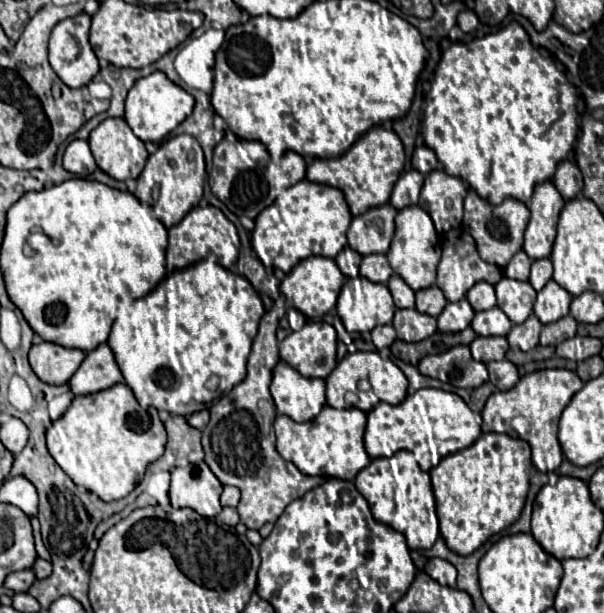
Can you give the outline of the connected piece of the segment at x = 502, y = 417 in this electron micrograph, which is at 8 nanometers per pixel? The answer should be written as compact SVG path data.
M541 369L527 373L519 379L519 383L507 391L495 391L481 415L483 415L483 431L495 431L495 433L507 433L513 435L511 421L521 415L529 421L529 433L527 433L527 443L531 445L533 451L533 465L539 471L553 471L559 467L563 459L563 451L557 439L557 423L561 417L561 411L569 403L569 399L583 387L583 381L577 377L577 373L569 369Z

